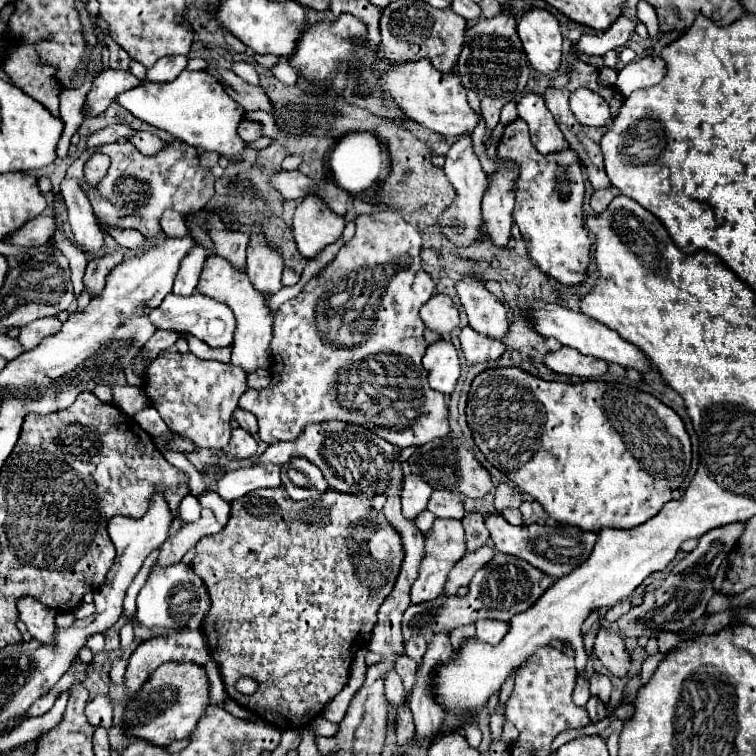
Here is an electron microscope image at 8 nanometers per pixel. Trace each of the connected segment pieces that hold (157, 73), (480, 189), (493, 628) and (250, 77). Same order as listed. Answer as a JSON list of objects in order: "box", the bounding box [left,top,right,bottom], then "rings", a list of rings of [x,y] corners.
[{"box":[146,56,188,82],"rings":[[[166,56],[148,70],[146,78],[150,82],[172,82],[180,72],[186,70],[186,64],[188,64],[186,56]]]},{"box":[440,134,486,246],"rings":[[[462,134],[458,136],[458,140],[450,146],[448,154],[446,154],[446,162],[444,162],[444,172],[450,180],[450,184],[456,190],[456,200],[454,204],[444,212],[444,216],[440,218],[440,226],[442,232],[456,244],[456,246],[468,246],[474,240],[478,240],[480,236],[480,226],[482,226],[482,214],[480,214],[480,202],[486,190],[486,174],[480,166],[478,156],[474,154],[474,146],[472,146],[472,134]]]},{"box":[476,620,508,644],"rings":[[[478,620],[476,622],[476,638],[490,642],[490,644],[498,644],[506,630],[508,630],[508,624],[502,620]]]},{"box":[232,62,260,86],"rings":[[[238,62],[238,64],[232,66],[232,72],[238,74],[240,78],[244,78],[248,84],[252,84],[252,86],[260,86],[260,76],[258,76],[258,72],[254,70],[254,66],[250,66],[250,64],[246,64],[246,62]]]}]

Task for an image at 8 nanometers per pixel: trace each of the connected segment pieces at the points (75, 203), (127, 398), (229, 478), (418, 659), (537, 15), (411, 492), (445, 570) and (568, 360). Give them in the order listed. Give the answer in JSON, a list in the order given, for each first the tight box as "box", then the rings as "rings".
[{"box":[60,178,104,254],"rings":[[[64,178],[60,184],[62,196],[68,208],[68,224],[76,238],[76,244],[86,248],[92,254],[100,254],[104,250],[104,232],[98,226],[98,220],[90,208],[86,194],[82,192],[78,180]]]},{"box":[112,386,148,416],"rings":[[[112,386],[114,404],[122,408],[128,416],[136,416],[148,406],[148,398],[140,386]]]},{"box":[216,464,282,502],"rings":[[[254,464],[248,468],[240,468],[236,472],[226,472],[220,484],[216,486],[216,492],[226,502],[232,502],[258,488],[282,488],[280,468],[274,464],[268,464],[268,466]]]},{"box":[406,636,428,664],"rings":[[[414,636],[414,638],[410,638],[410,640],[406,642],[406,654],[408,654],[416,664],[422,664],[424,654],[426,654],[426,648],[428,648],[428,644],[426,644],[424,636]]]},{"box":[518,8,562,74],"rings":[[[544,8],[524,12],[518,22],[518,36],[532,68],[552,74],[562,64],[562,34],[558,20]]]},{"box":[400,476,432,520],"rings":[[[406,476],[404,478],[404,488],[400,492],[404,518],[406,520],[416,520],[418,514],[426,510],[430,494],[432,494],[432,488],[424,480],[418,480],[418,476]]]},{"box":[412,518,466,604],"rings":[[[436,518],[430,536],[426,540],[426,560],[422,560],[422,568],[420,568],[420,576],[418,580],[412,584],[412,604],[418,602],[426,602],[432,598],[438,598],[444,594],[446,588],[446,580],[450,570],[454,568],[454,564],[464,556],[466,546],[462,544],[464,540],[464,528],[462,528],[462,520],[454,520],[454,518]]]},{"box":[546,348,608,378],"rings":[[[560,348],[546,356],[546,366],[558,374],[580,376],[580,378],[600,378],[608,372],[608,364],[594,358],[574,352],[574,348]]]}]

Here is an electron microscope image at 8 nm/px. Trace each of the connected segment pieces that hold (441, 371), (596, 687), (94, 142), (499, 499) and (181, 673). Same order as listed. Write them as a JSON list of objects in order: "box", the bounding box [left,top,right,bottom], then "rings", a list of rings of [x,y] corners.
[{"box":[422,338,460,394],"rings":[[[444,338],[432,342],[426,348],[422,364],[428,370],[430,388],[444,394],[452,394],[460,376],[460,358],[456,346]]]},{"box":[590,674,612,702],"rings":[[[594,674],[590,678],[590,692],[592,692],[592,696],[598,696],[600,700],[608,702],[610,700],[610,690],[612,690],[612,684],[610,684],[610,678],[608,676]]]},{"box":[88,126,136,146],"rings":[[[106,126],[98,132],[94,132],[90,138],[88,138],[88,146],[98,146],[98,144],[110,144],[110,142],[116,142],[118,138],[122,136],[134,136],[136,130],[130,128],[130,126]]]},{"box":[494,482,522,512],"rings":[[[500,482],[496,488],[496,498],[494,498],[494,506],[498,512],[502,512],[504,508],[518,508],[522,504],[522,496],[516,488]]]},{"box":[122,662,210,746],"rings":[[[166,662],[150,676],[146,686],[142,686],[138,696],[128,704],[122,716],[122,726],[126,728],[126,734],[150,740],[156,746],[168,746],[174,740],[190,736],[208,706],[210,680],[206,670],[194,662]]]}]

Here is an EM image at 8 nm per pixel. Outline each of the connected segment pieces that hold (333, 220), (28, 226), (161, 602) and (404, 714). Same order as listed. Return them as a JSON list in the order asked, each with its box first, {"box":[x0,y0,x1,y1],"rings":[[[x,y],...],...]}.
[{"box":[294,194,344,258],"rings":[[[308,194],[294,212],[296,248],[304,258],[316,256],[324,246],[336,242],[344,230],[344,216],[334,214],[322,198]]]},{"box":[4,216,54,246],"rings":[[[36,216],[34,220],[28,220],[20,230],[6,236],[4,242],[18,246],[42,246],[50,242],[52,232],[54,232],[52,216]]]},{"box":[136,564,210,630],"rings":[[[174,564],[166,570],[154,568],[138,594],[136,620],[144,628],[166,628],[166,630],[200,630],[210,610],[210,596],[202,580],[192,572],[188,564]]]},{"box":[396,708,415,747],"rings":[[[404,708],[400,712],[400,718],[396,725],[396,739],[398,747],[410,742],[414,737],[415,726],[410,708]]]}]

